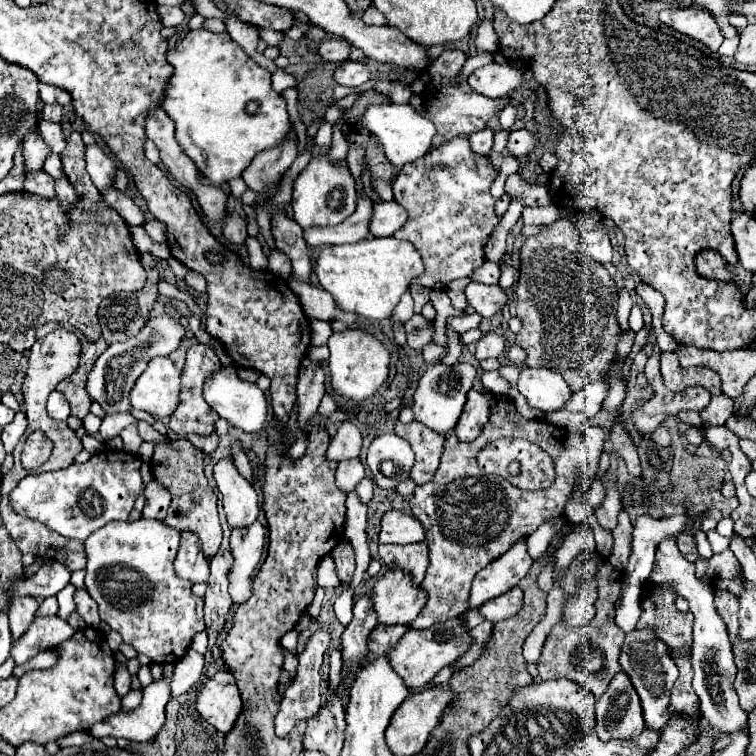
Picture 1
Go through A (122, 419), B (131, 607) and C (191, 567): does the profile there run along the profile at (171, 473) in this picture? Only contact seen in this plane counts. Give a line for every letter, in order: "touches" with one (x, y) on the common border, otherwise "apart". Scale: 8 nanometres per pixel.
A: apart
B: touches (171, 527)
C: touches (198, 541)

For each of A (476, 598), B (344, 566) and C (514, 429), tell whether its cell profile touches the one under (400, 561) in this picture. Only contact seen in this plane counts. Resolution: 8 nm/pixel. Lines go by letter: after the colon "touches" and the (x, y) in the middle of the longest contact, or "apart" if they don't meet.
A: apart
B: apart
C: touches (428, 564)

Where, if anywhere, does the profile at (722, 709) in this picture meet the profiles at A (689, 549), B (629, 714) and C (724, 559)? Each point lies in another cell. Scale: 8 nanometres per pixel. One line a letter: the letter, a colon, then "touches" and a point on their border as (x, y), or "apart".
A: touches (682, 553)
B: apart
C: touches (695, 571)

